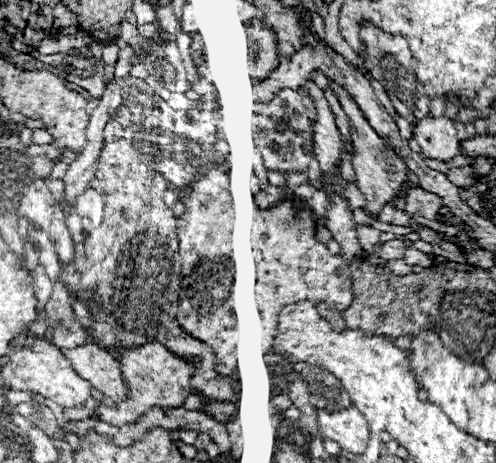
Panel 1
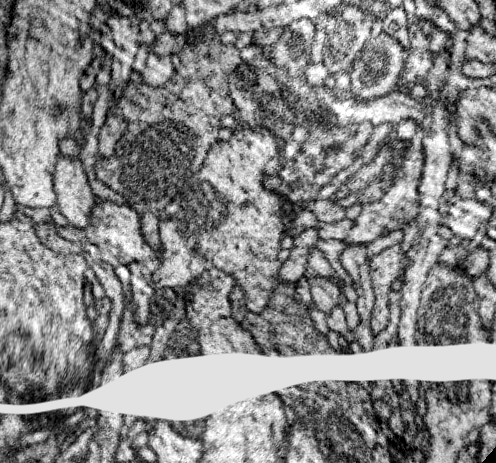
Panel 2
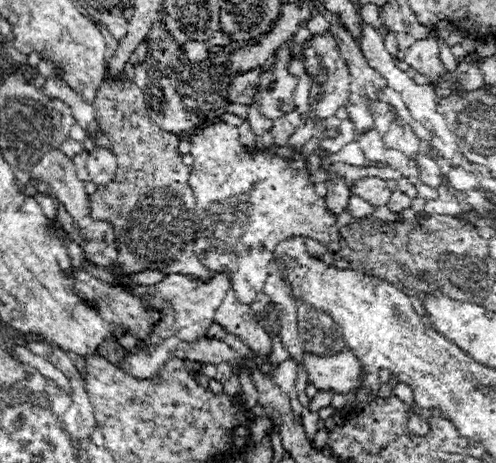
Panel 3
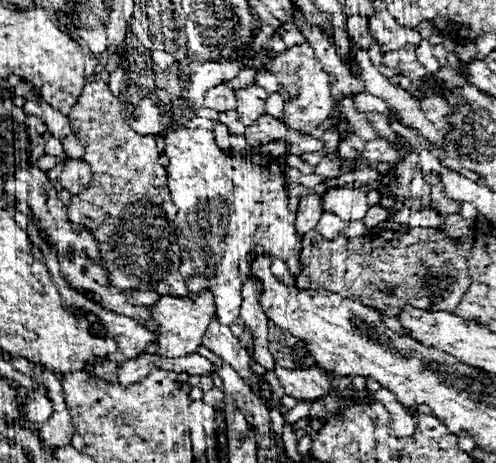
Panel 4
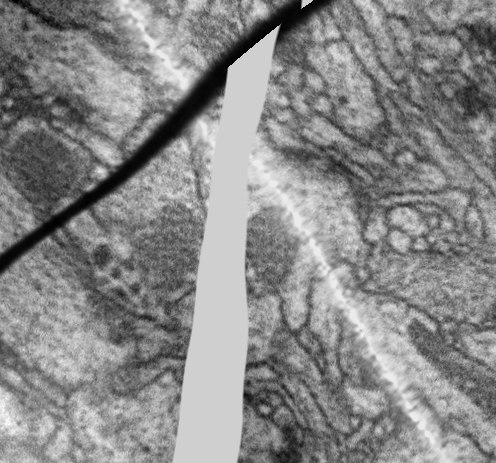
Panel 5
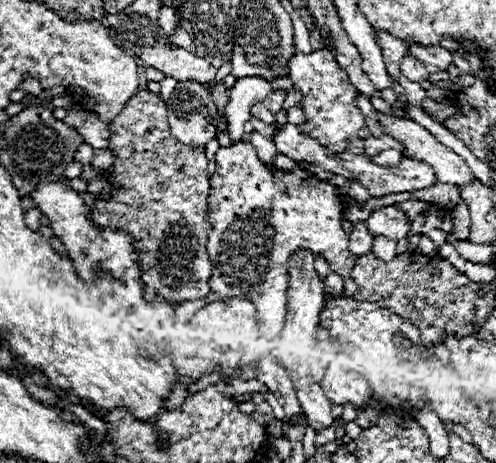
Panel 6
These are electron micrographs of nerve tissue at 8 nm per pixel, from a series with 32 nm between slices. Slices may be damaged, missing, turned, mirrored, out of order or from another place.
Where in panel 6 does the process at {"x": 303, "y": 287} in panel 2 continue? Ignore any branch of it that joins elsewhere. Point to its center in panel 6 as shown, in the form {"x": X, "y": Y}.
{"x": 387, "y": 250}

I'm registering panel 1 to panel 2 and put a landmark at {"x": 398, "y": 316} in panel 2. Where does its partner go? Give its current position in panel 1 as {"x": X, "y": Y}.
{"x": 462, "y": 224}

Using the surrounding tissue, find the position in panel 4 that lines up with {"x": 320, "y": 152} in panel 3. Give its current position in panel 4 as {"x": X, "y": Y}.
{"x": 295, "y": 164}

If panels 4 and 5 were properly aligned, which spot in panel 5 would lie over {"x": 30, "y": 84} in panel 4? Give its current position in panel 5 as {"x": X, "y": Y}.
{"x": 68, "y": 107}

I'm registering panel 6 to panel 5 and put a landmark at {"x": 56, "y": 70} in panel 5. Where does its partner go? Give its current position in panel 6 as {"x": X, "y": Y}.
{"x": 65, "y": 65}

